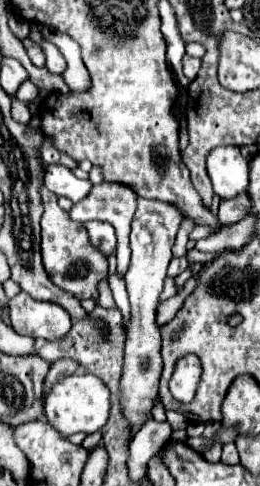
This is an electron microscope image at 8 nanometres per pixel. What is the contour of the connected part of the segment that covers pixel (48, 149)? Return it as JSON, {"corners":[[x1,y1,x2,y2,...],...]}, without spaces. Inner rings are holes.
{"corners":[[44,137,44,143,42,143,42,161,44,161,46,165,50,165,50,163,62,163,62,165,66,165,68,169,76,169,76,165,78,165,72,157,56,151,56,147,52,145,52,141,50,141,48,137]]}

